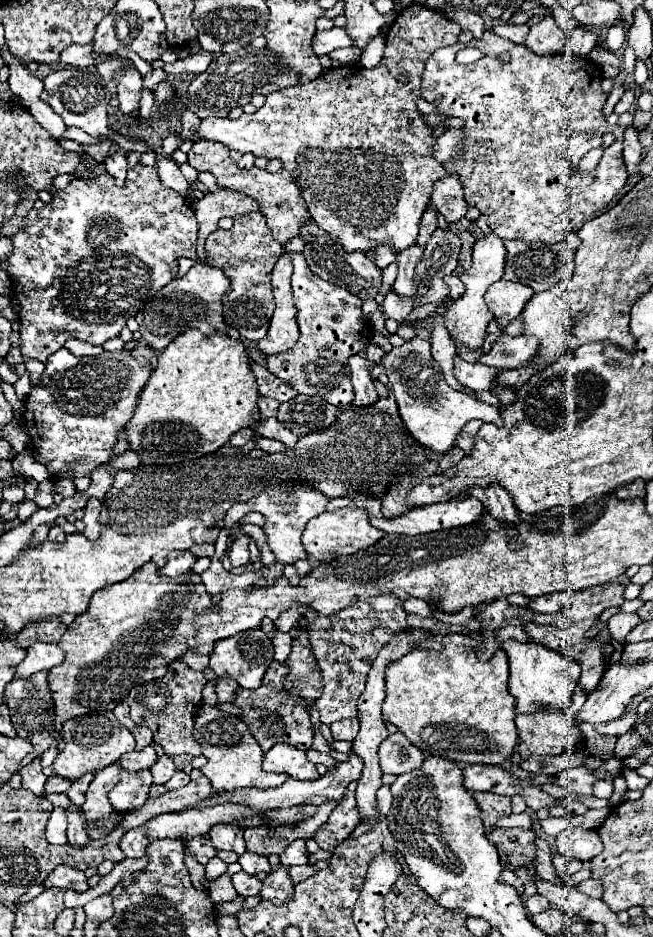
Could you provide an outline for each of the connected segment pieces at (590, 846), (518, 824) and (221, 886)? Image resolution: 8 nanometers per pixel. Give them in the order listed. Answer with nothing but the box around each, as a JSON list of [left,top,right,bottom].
[[555,828,603,862],[495,812,531,828],[209,872,237,904]]

